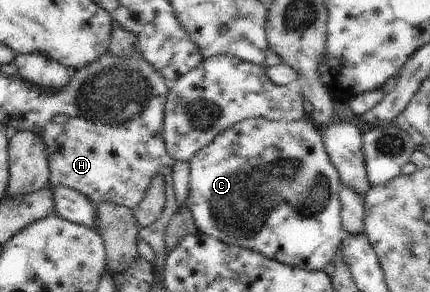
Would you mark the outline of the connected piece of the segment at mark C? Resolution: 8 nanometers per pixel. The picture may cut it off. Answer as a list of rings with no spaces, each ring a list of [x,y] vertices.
[[[310,117],[300,121],[245,119],[220,133],[189,162],[190,185],[185,206],[202,235],[210,235],[228,245],[246,247],[265,258],[308,271],[323,270],[332,262],[345,236],[340,217],[340,174],[332,165],[321,133]]]

